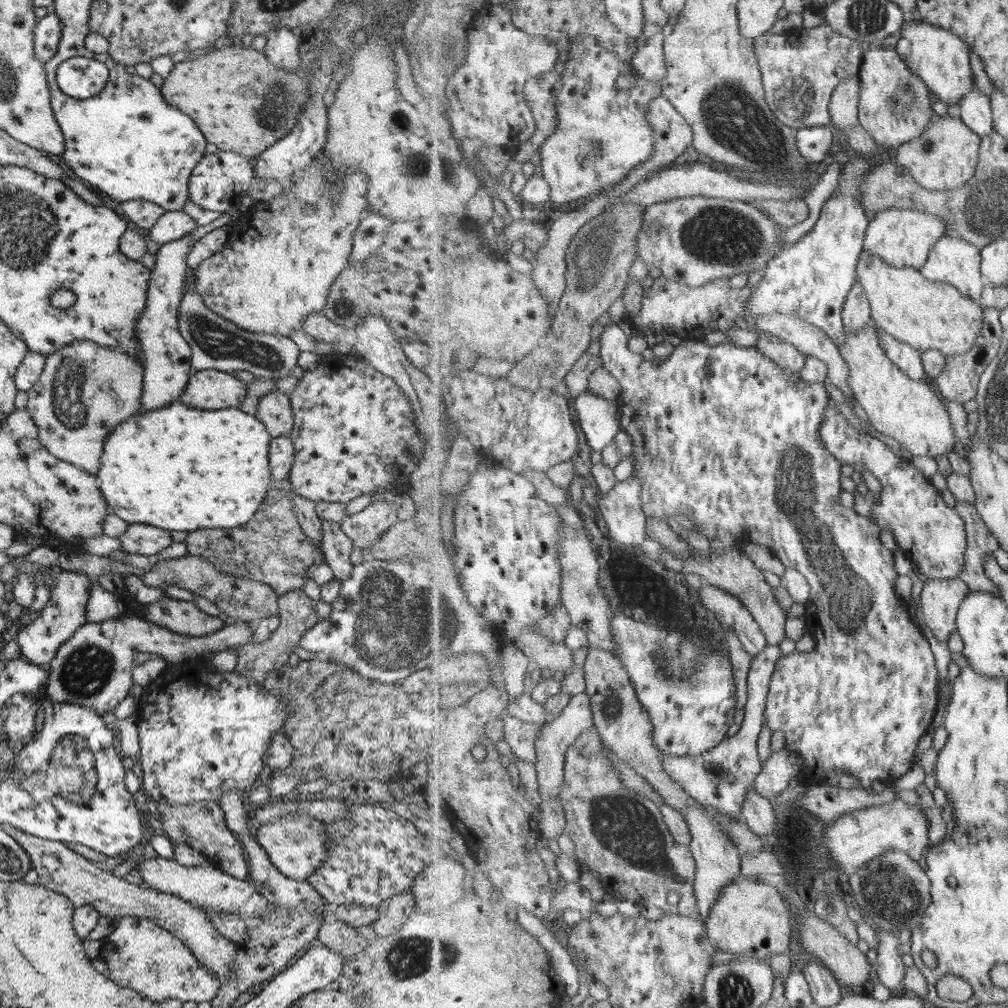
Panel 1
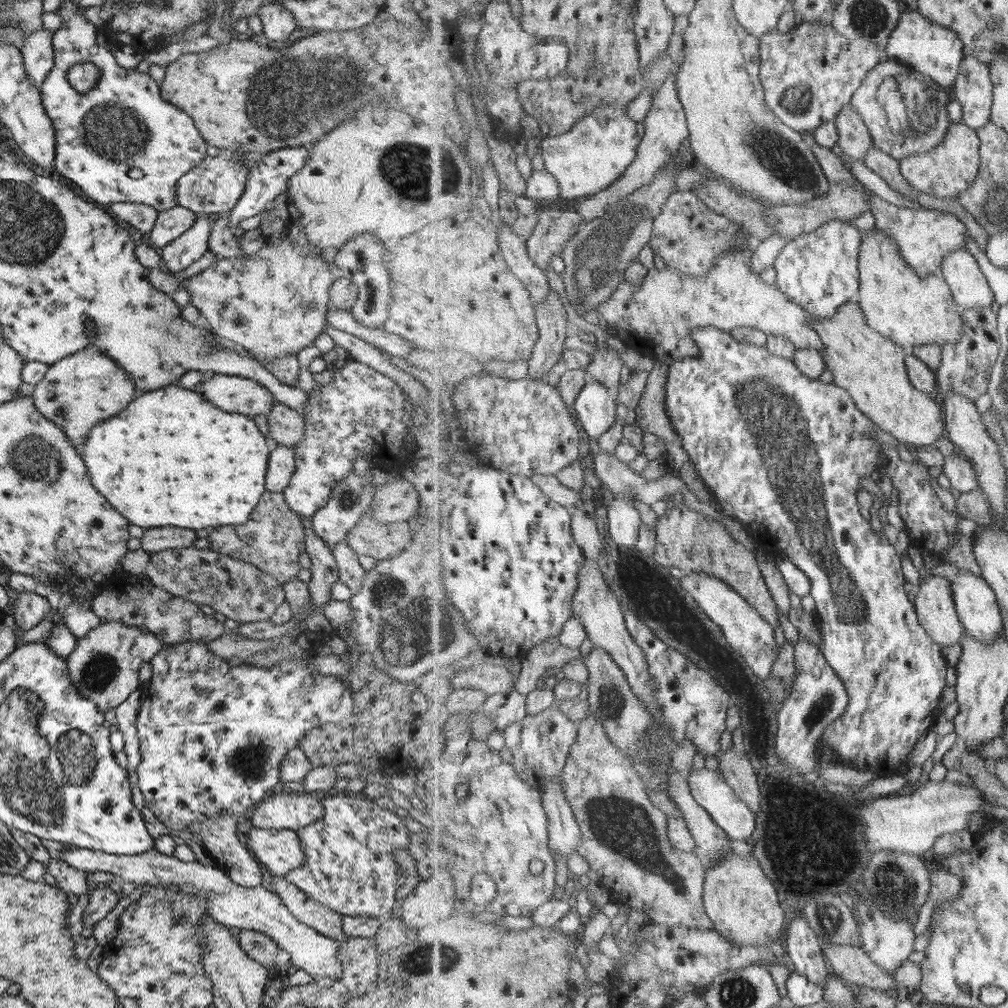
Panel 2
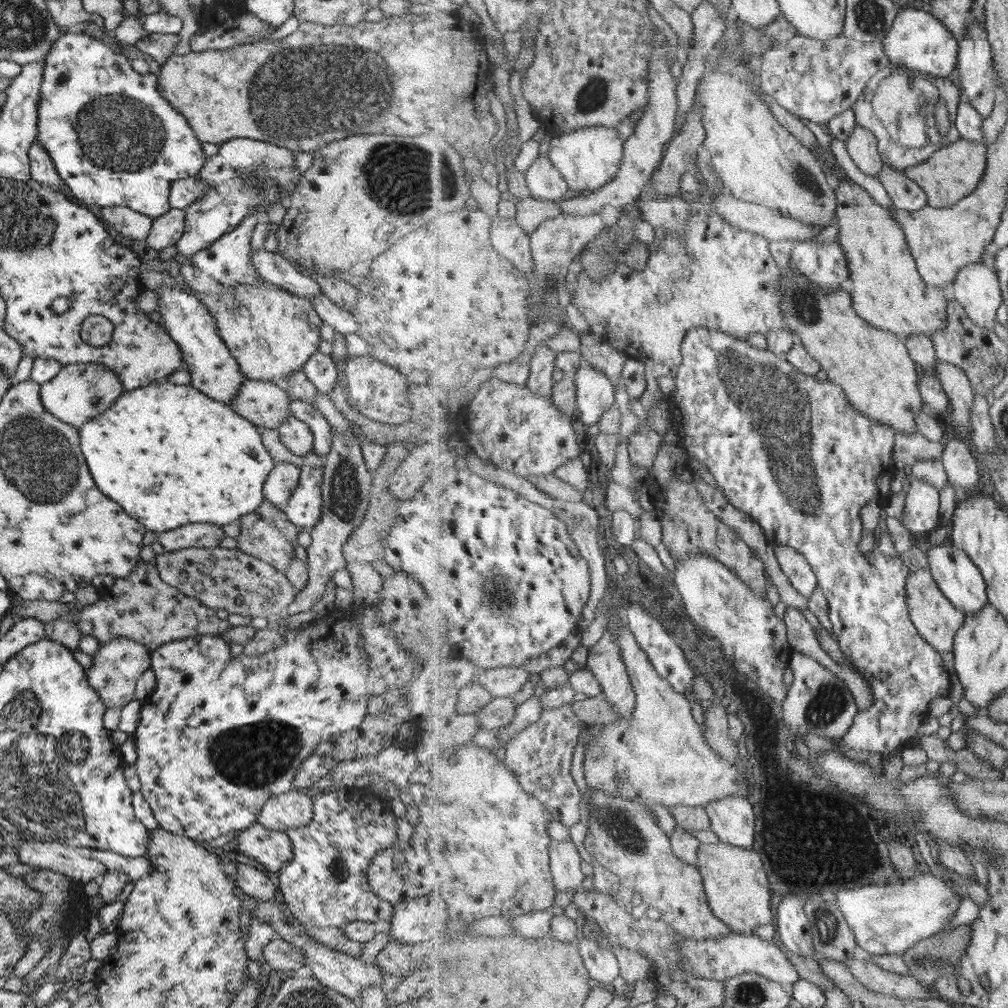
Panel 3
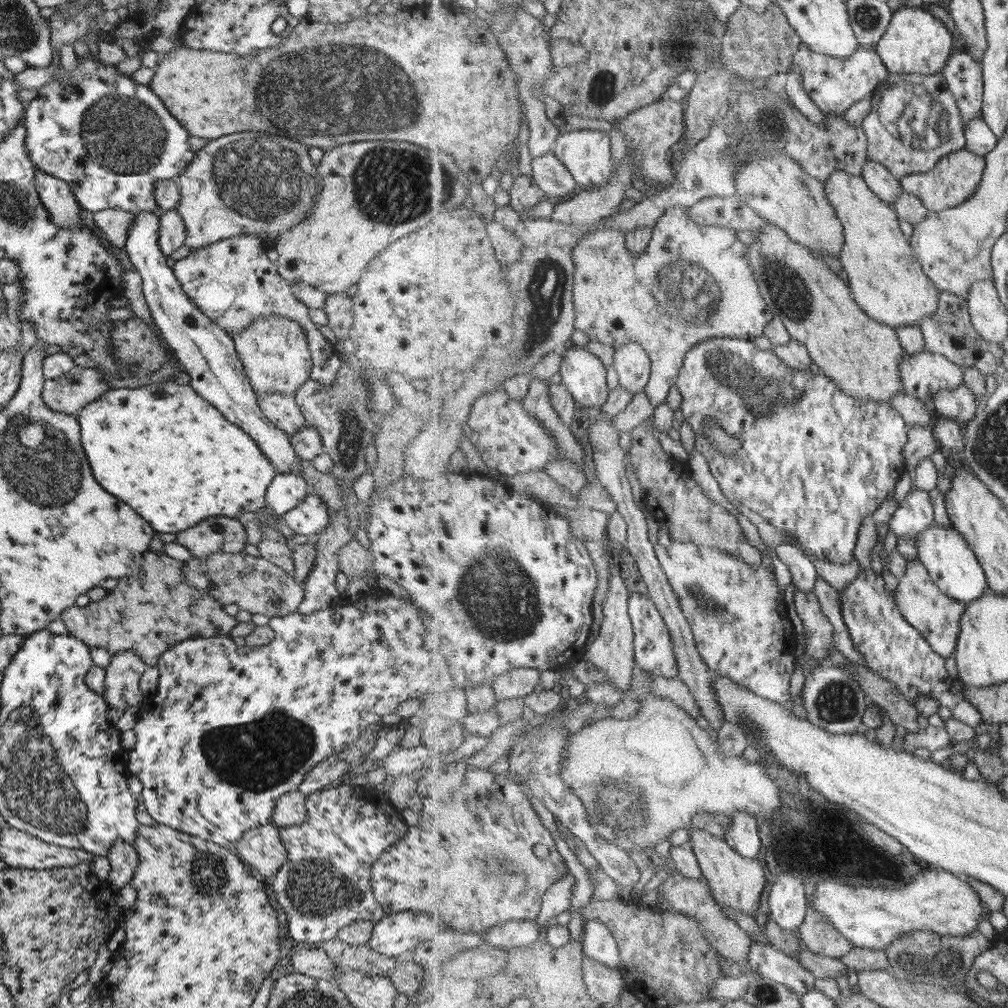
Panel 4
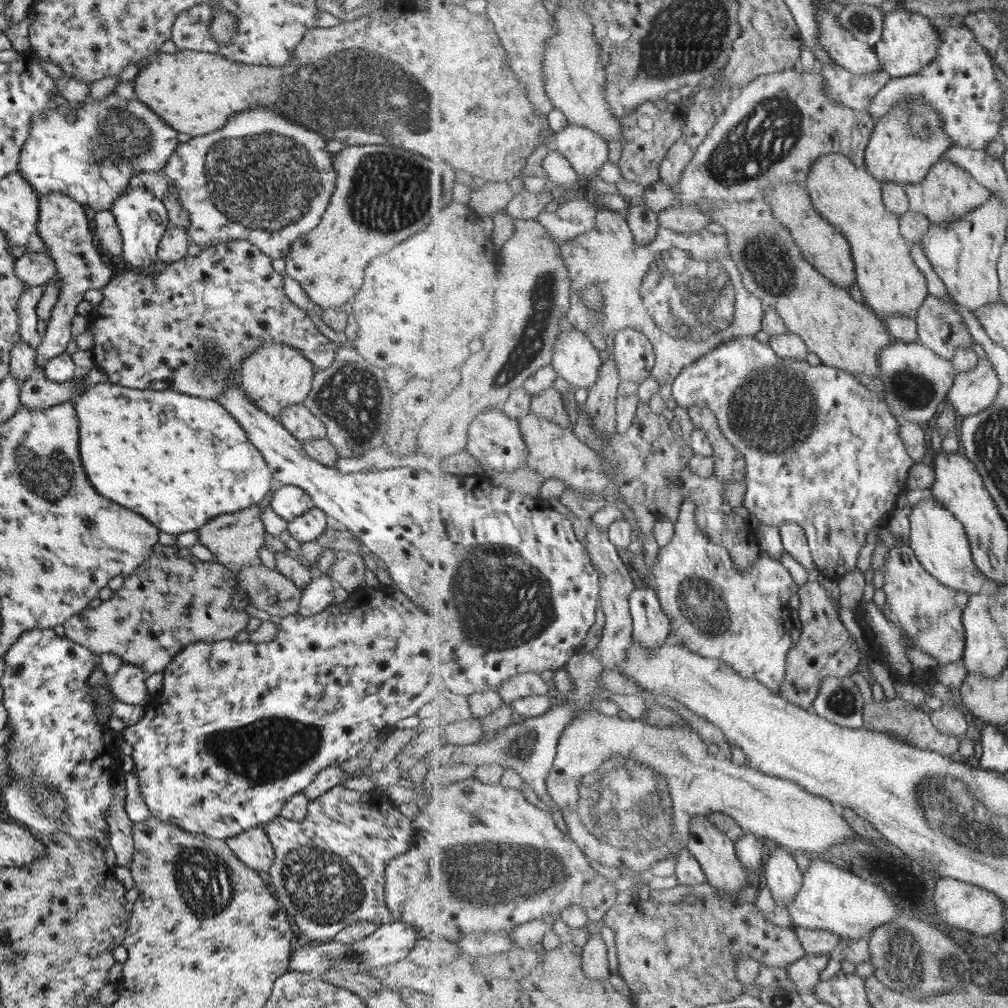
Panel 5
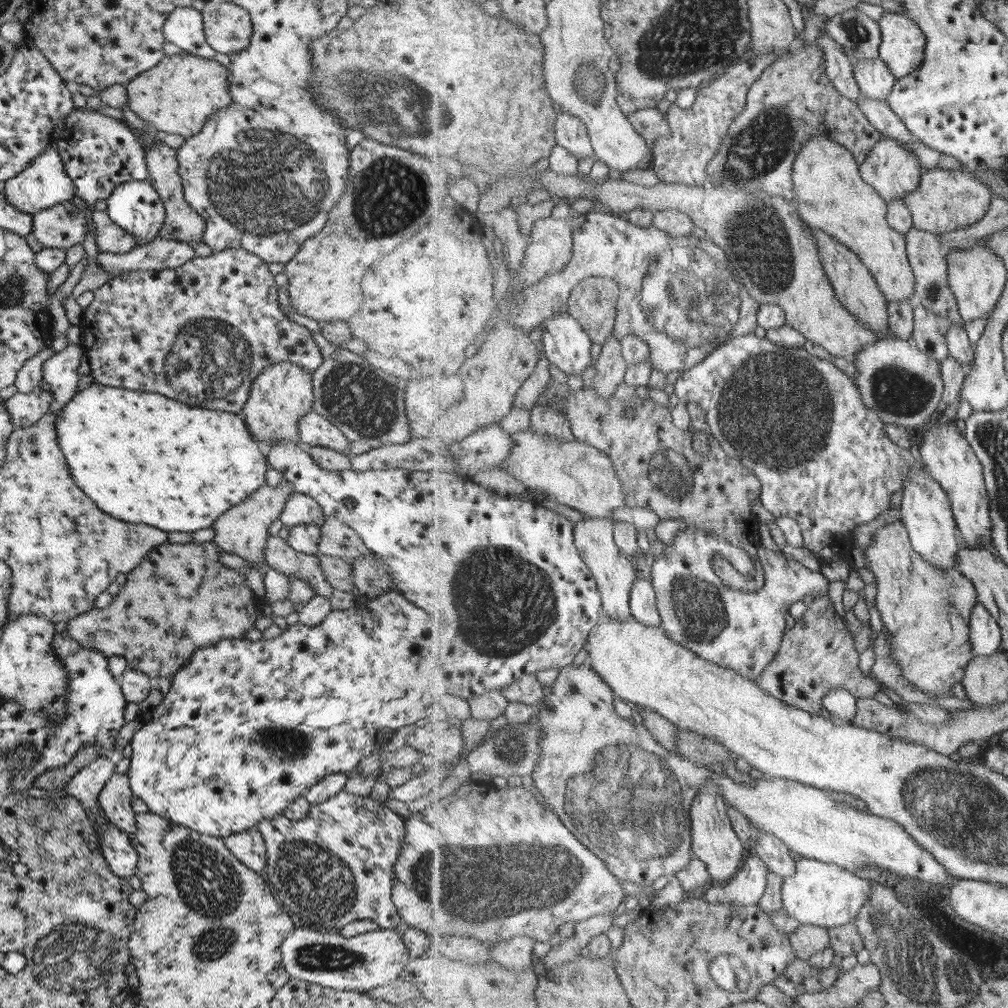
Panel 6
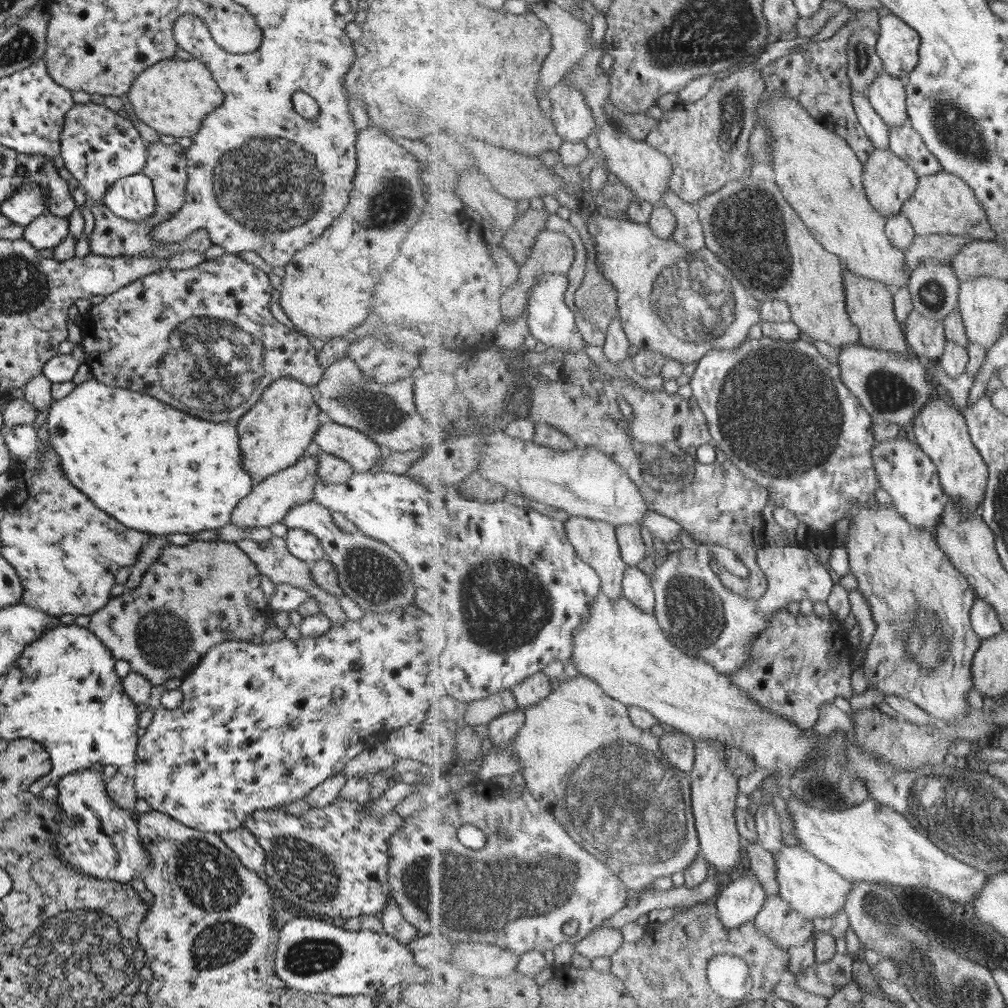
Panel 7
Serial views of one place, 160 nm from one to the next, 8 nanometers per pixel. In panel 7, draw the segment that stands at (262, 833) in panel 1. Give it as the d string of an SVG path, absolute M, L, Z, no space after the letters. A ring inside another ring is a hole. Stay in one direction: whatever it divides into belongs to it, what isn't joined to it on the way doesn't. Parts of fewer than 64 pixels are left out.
M239 827L229 832L219 833L221 842L239 859L239 862L261 875L265 862L264 850L256 843L247 829Z

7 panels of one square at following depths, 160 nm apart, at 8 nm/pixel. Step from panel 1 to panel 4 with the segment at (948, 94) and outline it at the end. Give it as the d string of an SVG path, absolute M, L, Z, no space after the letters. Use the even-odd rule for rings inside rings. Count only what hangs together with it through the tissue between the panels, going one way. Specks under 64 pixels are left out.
M901 7L894 12L886 33L876 45L876 51L889 72L910 77L914 73L924 75L941 73L956 46L957 42L941 19L935 18L921 7Z

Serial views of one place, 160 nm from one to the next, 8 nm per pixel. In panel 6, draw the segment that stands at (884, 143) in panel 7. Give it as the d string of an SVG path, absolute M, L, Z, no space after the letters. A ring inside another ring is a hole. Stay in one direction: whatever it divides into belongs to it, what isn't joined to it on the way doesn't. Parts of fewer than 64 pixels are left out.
M822 29L817 32L814 42L819 43L826 52L826 67L834 85L841 94L847 95L847 98L857 103L862 92L854 75L853 60L842 50L842 46Z

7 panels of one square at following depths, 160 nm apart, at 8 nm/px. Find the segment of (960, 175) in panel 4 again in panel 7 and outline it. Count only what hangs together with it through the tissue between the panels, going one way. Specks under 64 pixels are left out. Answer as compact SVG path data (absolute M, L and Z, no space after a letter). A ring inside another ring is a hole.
M945 170L931 176L918 178L918 189L902 212L913 224L916 235L969 235L973 239L991 241L996 239L985 208L979 203L975 191L960 176Z

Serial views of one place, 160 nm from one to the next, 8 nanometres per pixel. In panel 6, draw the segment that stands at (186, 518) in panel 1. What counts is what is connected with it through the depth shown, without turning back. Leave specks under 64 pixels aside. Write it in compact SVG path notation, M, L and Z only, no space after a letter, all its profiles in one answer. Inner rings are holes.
M90 383L76 393L59 409L56 414L54 424L57 446L61 449L65 462L67 463L69 474L75 486L83 494L87 494L93 502L105 514L111 518L119 518L123 522L131 524L147 524L153 528L159 528L163 532L188 532L193 533L200 528L209 528L220 514L227 508L238 505L243 499L253 494L265 483L265 471L268 469L266 457L261 447L244 425L244 420L237 417L235 413L223 412L222 410L203 410L203 408L189 408L172 398L167 398L162 394L133 391L131 389L113 388L103 386L99 383Z

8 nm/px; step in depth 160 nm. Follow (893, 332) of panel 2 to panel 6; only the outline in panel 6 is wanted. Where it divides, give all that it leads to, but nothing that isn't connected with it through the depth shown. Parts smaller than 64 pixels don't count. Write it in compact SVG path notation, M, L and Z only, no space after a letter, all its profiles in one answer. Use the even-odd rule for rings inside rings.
M815 133L794 160L792 179L798 213L811 228L831 235L859 255L889 303L913 300L917 278L908 257L905 236L887 221L888 202L864 181L858 160L846 146Z

